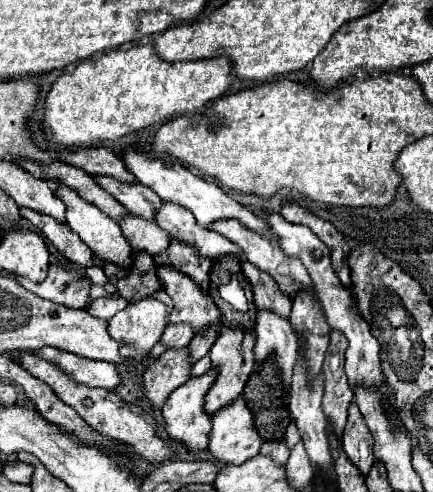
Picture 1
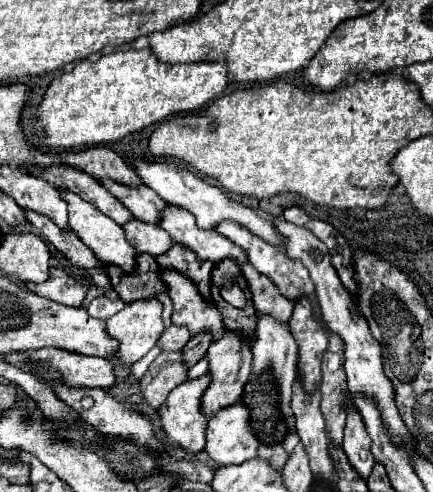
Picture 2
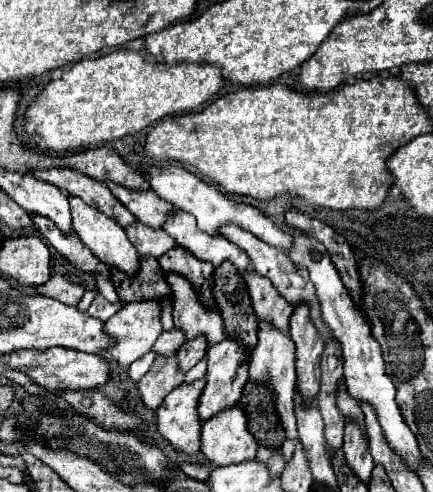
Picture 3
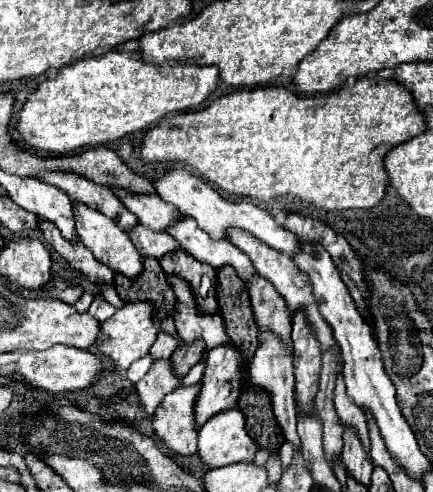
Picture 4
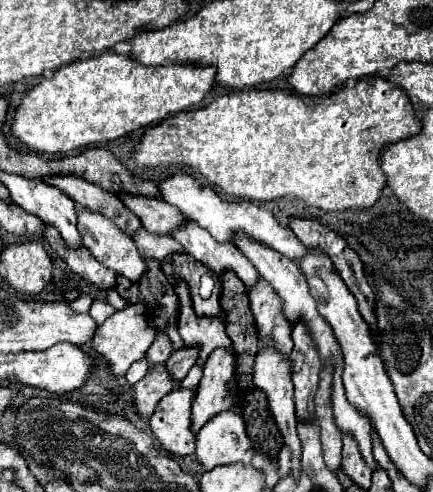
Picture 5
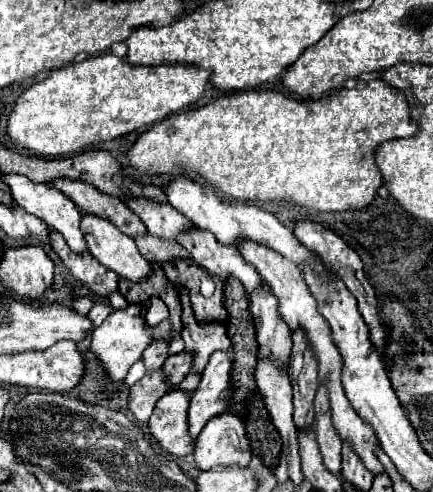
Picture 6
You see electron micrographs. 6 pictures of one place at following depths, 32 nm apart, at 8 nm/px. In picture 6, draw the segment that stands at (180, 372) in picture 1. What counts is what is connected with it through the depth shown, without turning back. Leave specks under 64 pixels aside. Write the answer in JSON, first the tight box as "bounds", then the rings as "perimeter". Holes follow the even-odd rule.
{"bounds":[128,372,168,424],"perimeter":[[[152,372],[146,374],[142,380],[138,380],[132,388],[130,388],[130,396],[128,396],[128,410],[132,412],[132,416],[140,422],[146,424],[154,404],[168,392],[168,384],[166,384],[166,376],[160,372]]]}

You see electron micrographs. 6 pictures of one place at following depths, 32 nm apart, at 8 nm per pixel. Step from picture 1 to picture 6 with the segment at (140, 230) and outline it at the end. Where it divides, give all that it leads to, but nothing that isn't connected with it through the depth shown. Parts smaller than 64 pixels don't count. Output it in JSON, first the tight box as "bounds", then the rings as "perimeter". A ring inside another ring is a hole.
{"bounds":[136,236,190,264],"perimeter":[[[156,236],[136,238],[140,254],[154,264],[174,264],[176,260],[190,260],[190,254],[176,240],[156,240]]]}

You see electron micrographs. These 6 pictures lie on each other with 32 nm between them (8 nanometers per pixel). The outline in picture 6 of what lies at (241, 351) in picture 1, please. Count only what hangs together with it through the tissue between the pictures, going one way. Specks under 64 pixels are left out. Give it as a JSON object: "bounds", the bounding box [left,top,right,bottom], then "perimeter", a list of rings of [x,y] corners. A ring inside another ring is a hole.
{"bounds":[188,352,232,440],"perimeter":[[[214,352],[210,356],[208,366],[202,372],[202,380],[194,394],[190,396],[188,408],[188,432],[192,440],[198,438],[204,424],[226,412],[228,400],[232,396],[232,382],[230,382],[230,356],[226,352]]]}

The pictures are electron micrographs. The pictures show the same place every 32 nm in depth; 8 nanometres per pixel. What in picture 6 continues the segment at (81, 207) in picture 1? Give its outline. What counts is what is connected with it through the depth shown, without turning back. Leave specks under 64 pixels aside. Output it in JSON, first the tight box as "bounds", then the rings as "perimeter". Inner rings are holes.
{"bounds":[82,214,152,282],"perimeter":[[[84,214],[82,228],[86,232],[90,254],[108,270],[114,270],[120,278],[140,282],[152,274],[152,262],[148,262],[138,252],[136,242],[122,234],[112,222]]]}

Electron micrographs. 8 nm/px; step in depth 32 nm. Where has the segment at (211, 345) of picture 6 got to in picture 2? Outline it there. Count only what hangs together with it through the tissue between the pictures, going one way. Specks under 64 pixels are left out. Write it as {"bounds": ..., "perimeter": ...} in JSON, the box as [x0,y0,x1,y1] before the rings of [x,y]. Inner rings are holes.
{"bounds":[164,272,224,340],"perimeter":[[[164,272],[164,284],[168,284],[168,296],[174,302],[172,322],[176,326],[186,326],[190,336],[196,336],[198,332],[206,330],[212,334],[212,340],[220,340],[224,332],[222,316],[214,304],[204,304],[200,300],[200,292],[196,292],[196,286],[176,272]]]}

